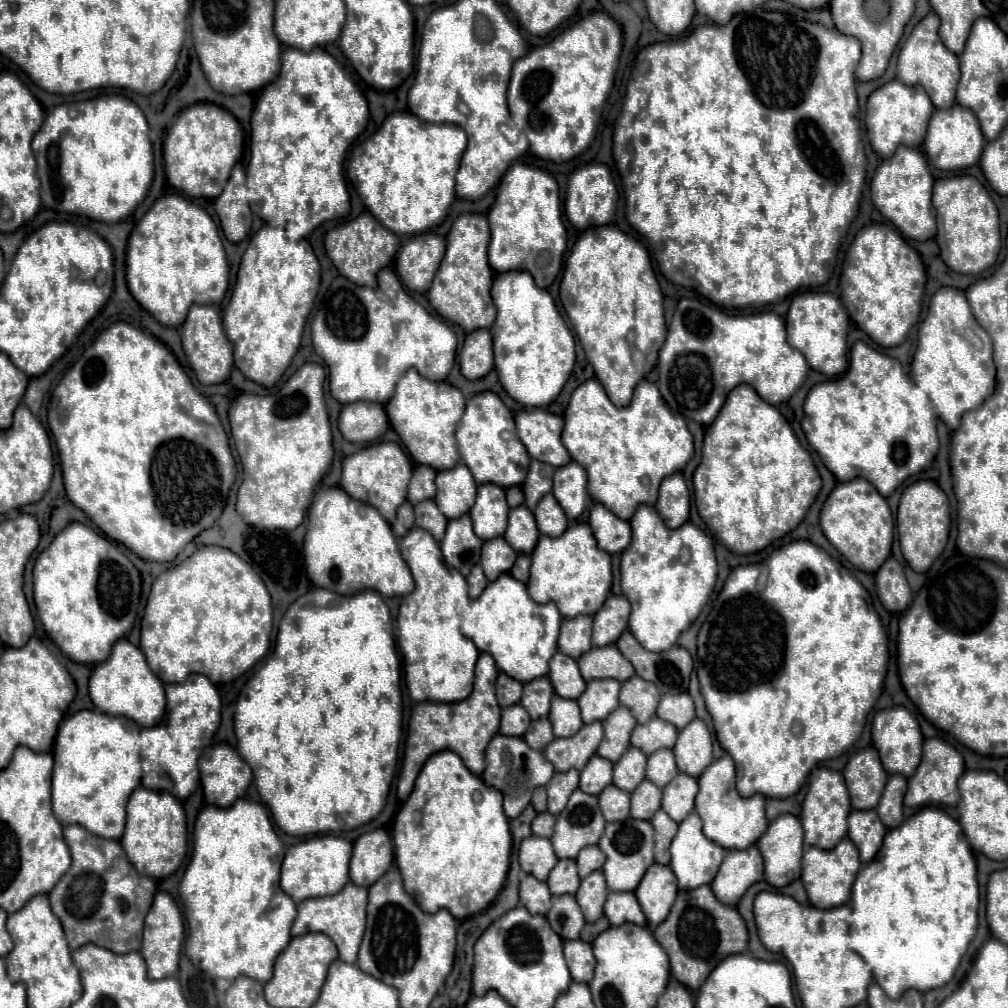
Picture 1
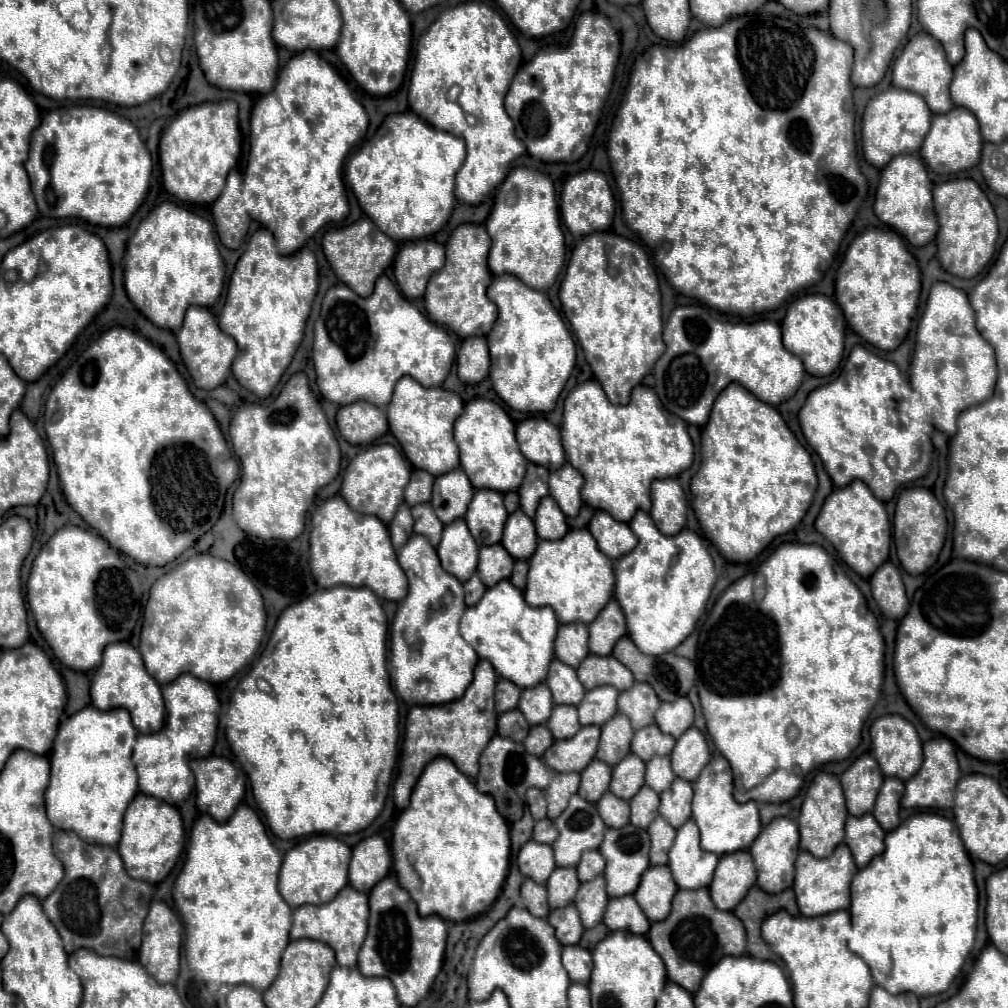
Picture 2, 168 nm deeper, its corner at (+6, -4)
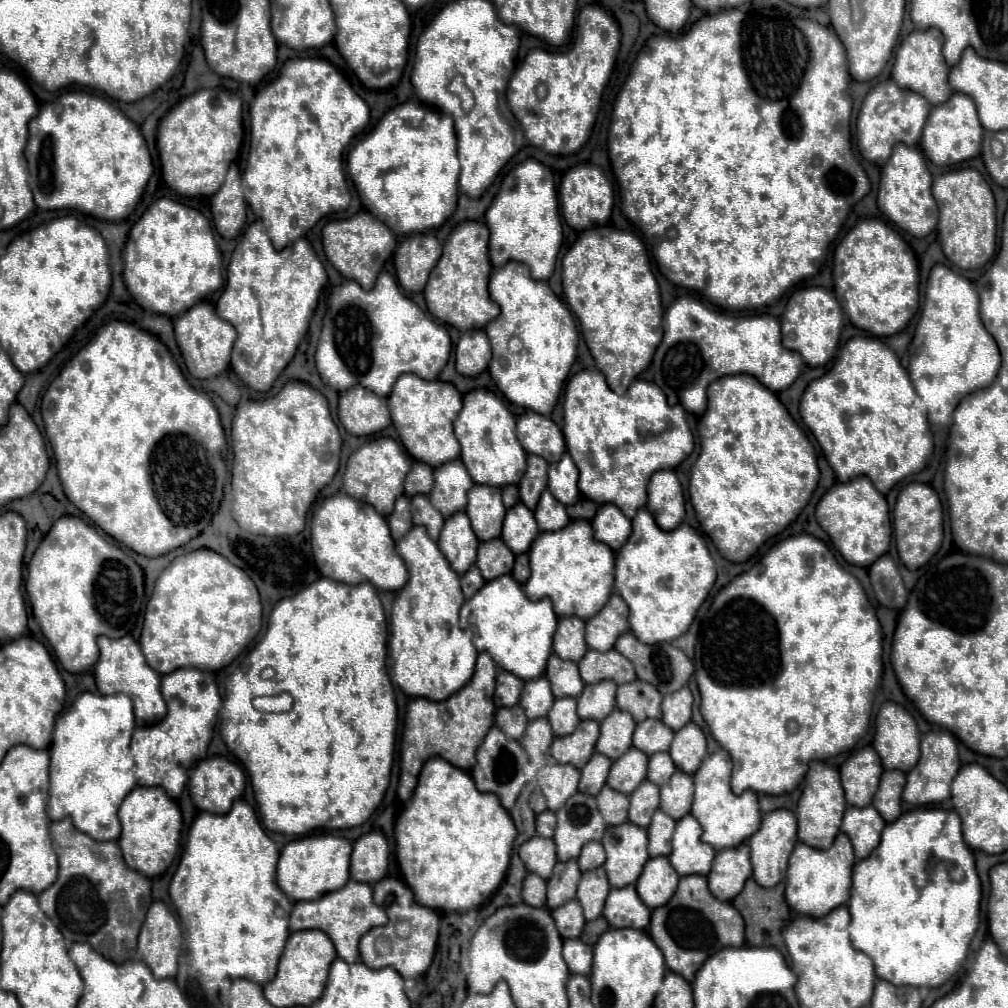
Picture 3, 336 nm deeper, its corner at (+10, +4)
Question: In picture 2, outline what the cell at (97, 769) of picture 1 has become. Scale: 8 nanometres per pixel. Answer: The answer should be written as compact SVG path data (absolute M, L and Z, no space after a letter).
M88 705L88 707L84 707L84 709L80 709L78 713L74 713L72 717L68 717L68 721L64 721L62 725L60 725L60 729L58 729L58 735L56 735L56 741L54 741L54 749L52 749L52 755L50 755L50 765L52 765L52 771L50 771L50 785L48 785L48 789L46 789L46 811L48 811L48 819L50 819L50 823L56 827L56 829L66 829L66 831L74 831L74 833L78 833L80 837L84 837L84 841L86 843L92 843L92 845L116 845L118 841L120 841L120 831L122 831L122 817L124 817L124 811L126 811L126 805L136 797L137 794L142 793L140 791L140 787L138 787L138 771L136 771L136 765L134 765L134 747L136 747L136 739L138 739L138 735L152 735L152 734L141 734L136 729L134 729L134 725L132 725L132 721L130 721L130 713L126 711L126 709L110 709L110 711L100 711L100 709L94 709L94 705Z

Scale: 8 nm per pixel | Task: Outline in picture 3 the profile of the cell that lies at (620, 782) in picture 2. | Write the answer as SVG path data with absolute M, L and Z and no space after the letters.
M630 747L618 761L612 763L606 785L624 795L630 795L646 779L649 759L650 755Z

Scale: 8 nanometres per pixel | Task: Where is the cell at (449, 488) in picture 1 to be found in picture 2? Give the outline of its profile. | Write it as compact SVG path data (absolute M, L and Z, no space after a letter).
M454 469L436 477L434 493L432 493L432 507L438 519L448 525L460 517L464 517L470 497L474 495L474 487L470 485L466 473L462 469Z

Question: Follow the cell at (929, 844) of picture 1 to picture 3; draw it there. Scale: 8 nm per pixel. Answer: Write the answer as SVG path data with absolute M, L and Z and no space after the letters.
M916 809L916 811L904 813L902 817L898 817L898 821L888 823L882 831L882 841L874 849L874 853L870 853L870 857L866 857L862 861L856 861L854 873L852 873L850 899L844 907L848 909L850 917L828 917L828 923L830 925L834 923L838 929L848 931L848 937L850 937L852 945L858 951L866 953L874 961L874 971L880 979L884 979L892 985L912 985L912 987L926 988L938 988L942 983L946 983L958 971L960 963L964 961L964 957L968 953L968 945L974 937L974 931L978 929L978 923L980 923L980 879L976 875L974 855L962 839L962 827L960 827L958 813L944 811L944 809Z

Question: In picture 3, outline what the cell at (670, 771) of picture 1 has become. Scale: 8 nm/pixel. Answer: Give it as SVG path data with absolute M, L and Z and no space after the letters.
M654 753L654 755L650 755L650 761L648 761L646 779L656 785L664 785L672 777L674 771L676 771L676 767L670 761L668 753Z

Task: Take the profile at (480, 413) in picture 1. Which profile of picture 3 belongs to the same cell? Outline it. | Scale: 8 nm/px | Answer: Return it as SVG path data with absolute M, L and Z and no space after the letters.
M476 389L476 391L470 391L468 395L464 395L464 407L454 421L454 433L462 447L460 459L466 465L470 477L476 481L476 484L502 488L506 485L517 484L522 479L522 473L526 471L526 451L518 443L518 435L516 439L516 423L514 423L512 413L506 409L506 405L494 393Z

